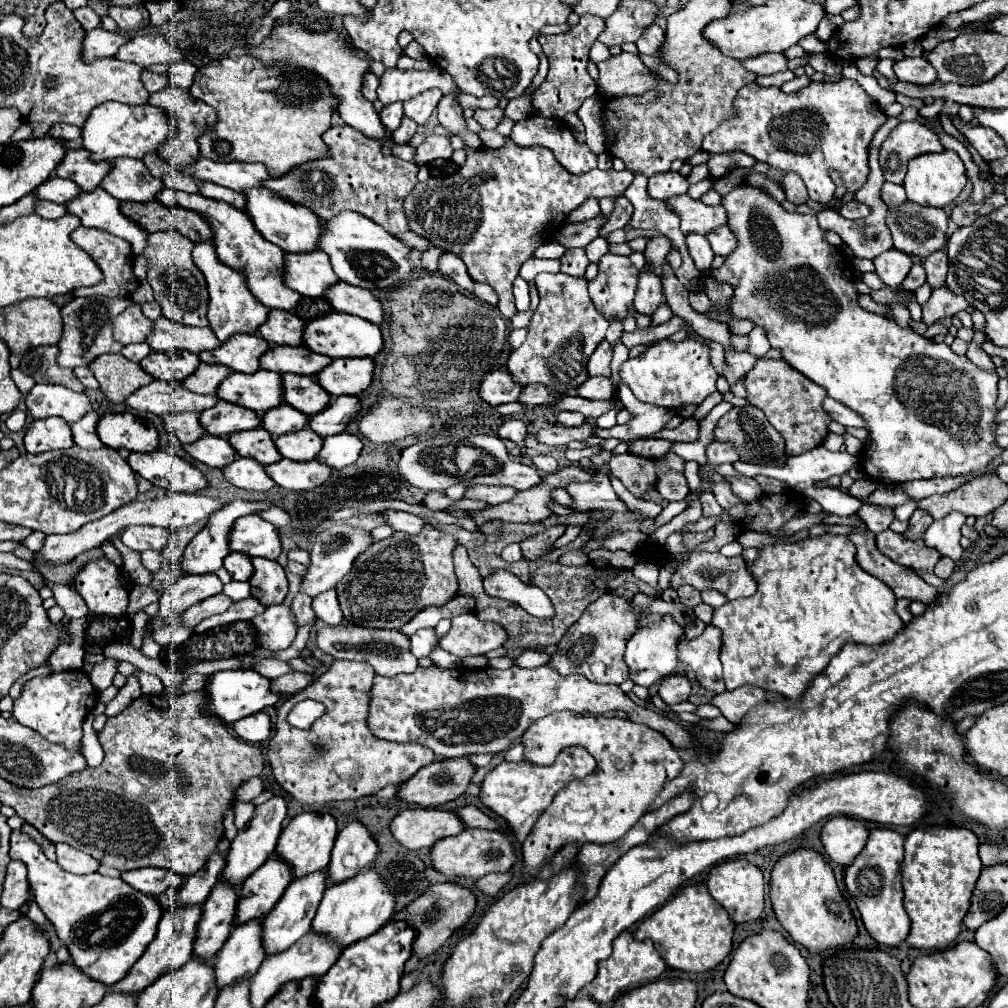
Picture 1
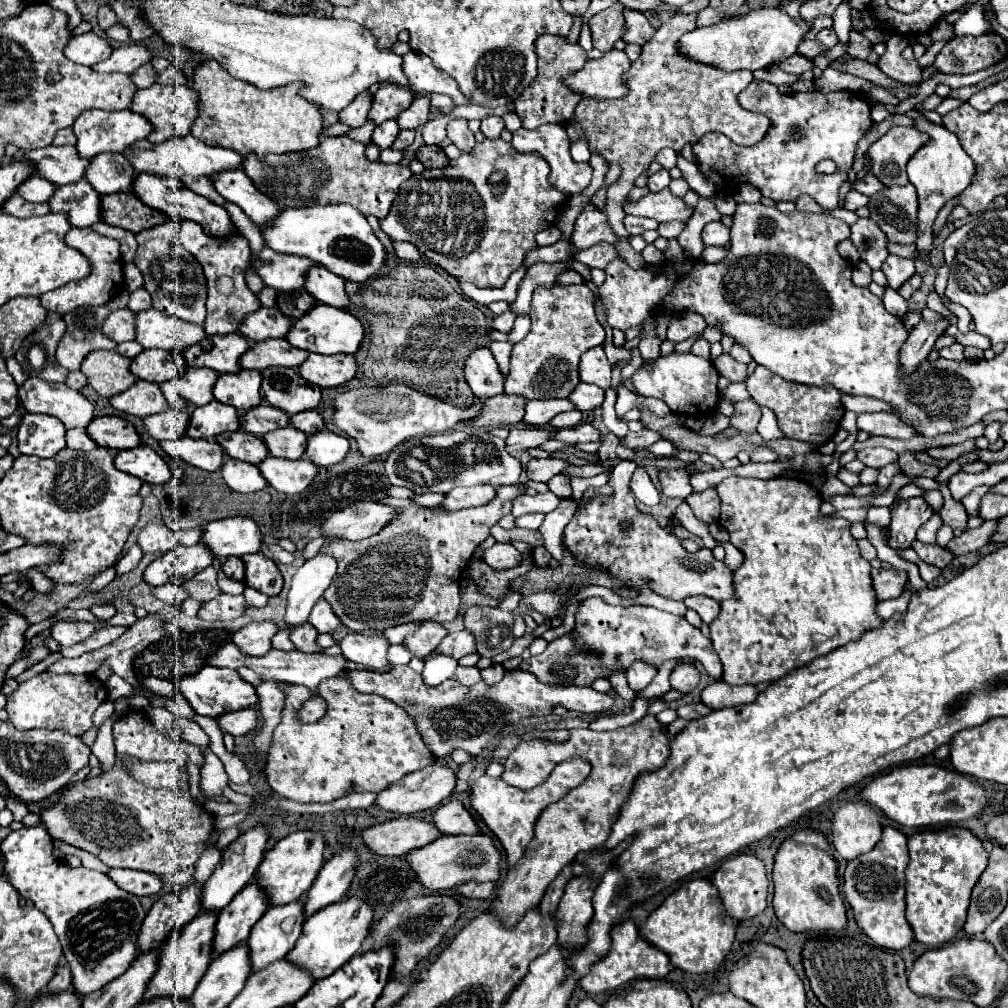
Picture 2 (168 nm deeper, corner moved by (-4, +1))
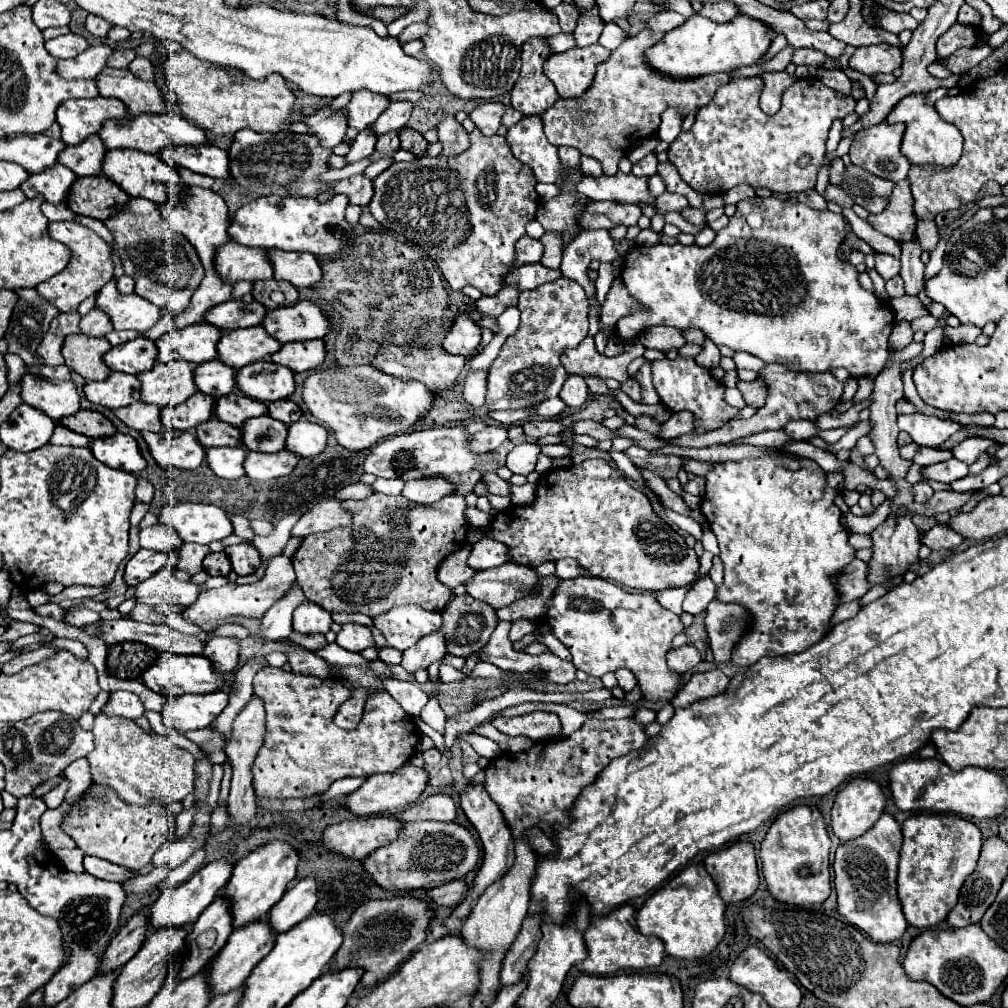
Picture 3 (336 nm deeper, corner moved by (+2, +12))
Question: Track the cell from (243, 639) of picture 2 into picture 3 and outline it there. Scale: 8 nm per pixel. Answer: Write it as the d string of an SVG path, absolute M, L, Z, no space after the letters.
M214 636L206 642L204 656L214 660L214 666L222 672L234 672L240 660L240 644L238 638L232 636Z

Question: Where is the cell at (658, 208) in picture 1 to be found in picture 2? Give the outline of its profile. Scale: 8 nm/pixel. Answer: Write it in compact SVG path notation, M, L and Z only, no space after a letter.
M626 217L624 219L624 227L628 229L630 235L642 235L646 229L656 229L658 221L654 219L644 219L644 217Z

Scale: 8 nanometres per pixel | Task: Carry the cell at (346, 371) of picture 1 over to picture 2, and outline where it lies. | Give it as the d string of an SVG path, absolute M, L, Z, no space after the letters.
M310 353L308 359L298 367L298 375L310 385L318 387L338 387L356 375L354 355L316 355Z

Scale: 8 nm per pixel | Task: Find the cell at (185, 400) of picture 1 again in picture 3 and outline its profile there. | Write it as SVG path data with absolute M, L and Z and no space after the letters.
M112 372L112 376L102 382L86 384L84 394L90 402L116 410L140 400L140 380L134 374Z

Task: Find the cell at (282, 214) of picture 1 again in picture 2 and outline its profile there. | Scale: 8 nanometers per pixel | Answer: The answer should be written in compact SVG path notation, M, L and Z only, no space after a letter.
M224 171L220 175L212 175L210 179L214 183L214 189L230 203L236 203L244 209L244 213L258 225L264 227L268 221L272 221L282 209L264 193L260 193L248 175L238 171Z

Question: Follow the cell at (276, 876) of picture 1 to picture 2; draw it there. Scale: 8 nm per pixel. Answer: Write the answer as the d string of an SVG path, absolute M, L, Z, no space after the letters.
M254 881L232 899L224 911L220 911L216 919L216 941L212 947L212 959L246 941L250 935L250 927L264 915L268 909L268 899Z

